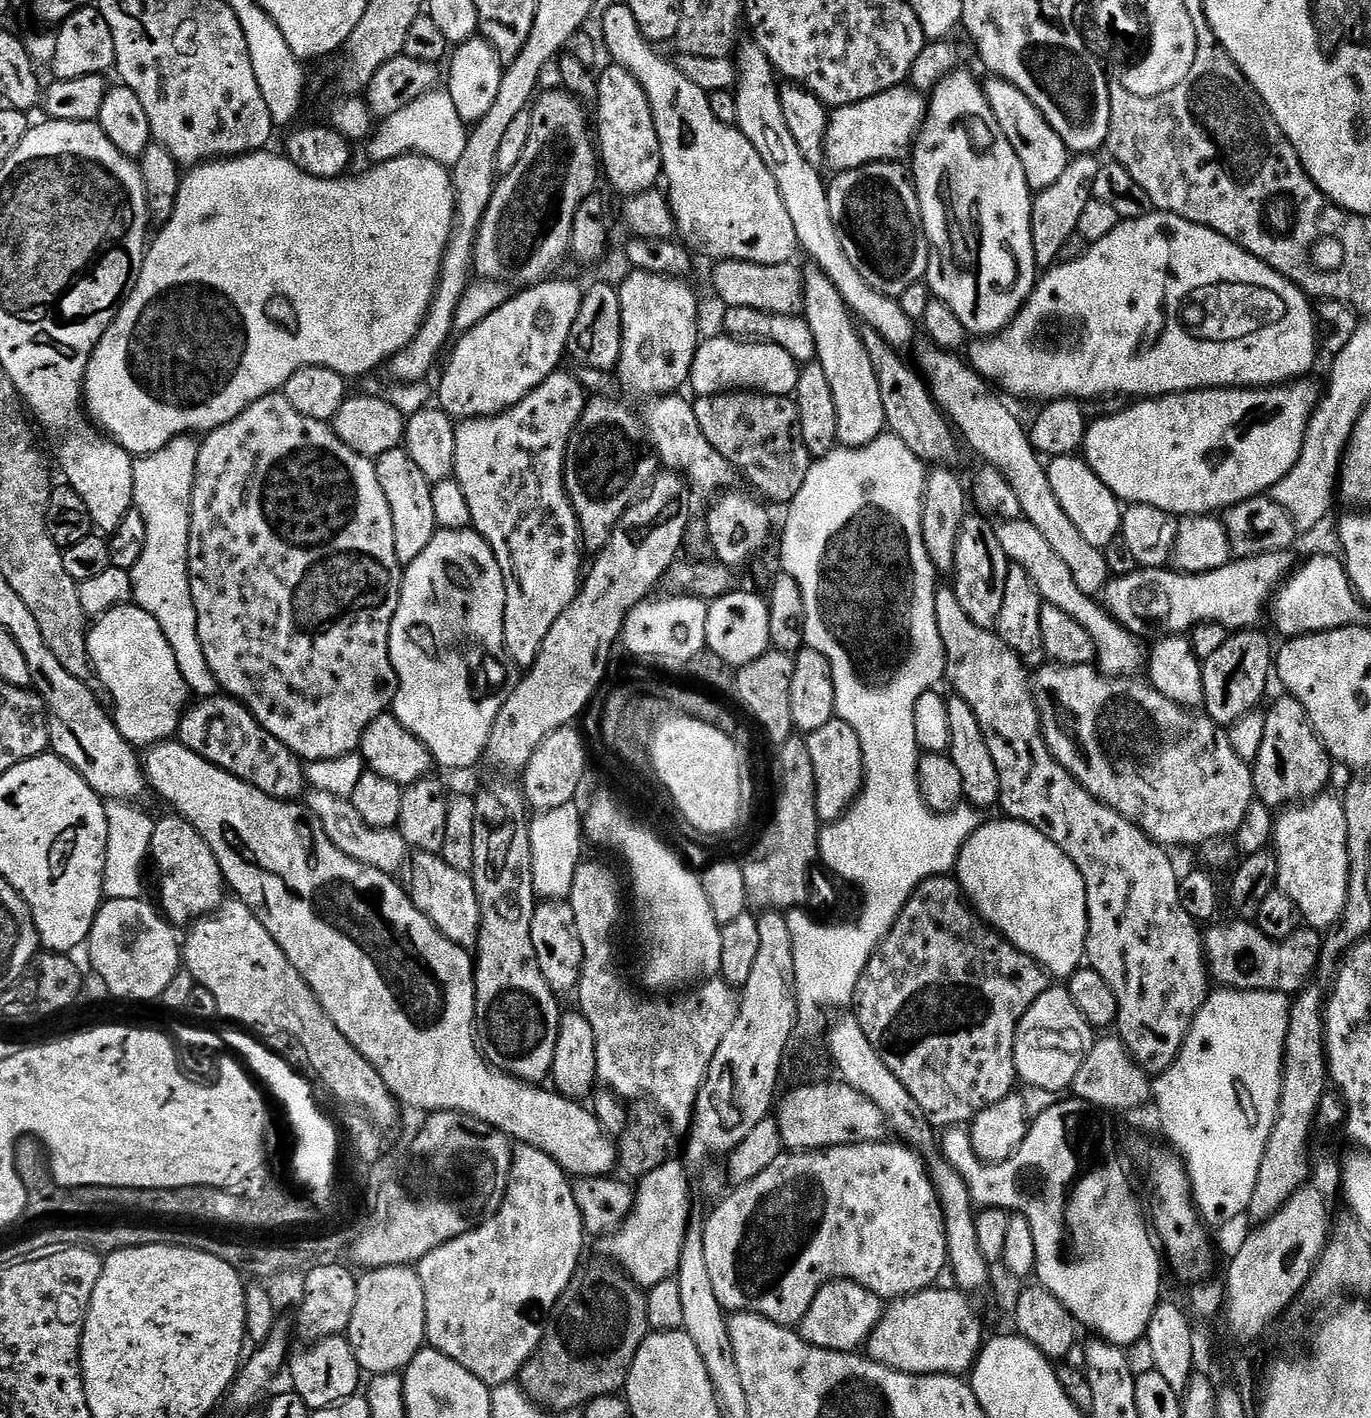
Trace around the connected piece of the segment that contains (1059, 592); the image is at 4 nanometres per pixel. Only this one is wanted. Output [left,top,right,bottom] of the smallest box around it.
[996,518,1146,676]

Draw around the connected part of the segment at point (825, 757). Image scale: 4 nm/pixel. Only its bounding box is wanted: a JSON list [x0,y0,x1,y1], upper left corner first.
[808,718,864,821]

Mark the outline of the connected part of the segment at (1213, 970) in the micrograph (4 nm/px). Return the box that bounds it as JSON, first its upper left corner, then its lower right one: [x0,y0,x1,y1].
[1203,919,1322,994]

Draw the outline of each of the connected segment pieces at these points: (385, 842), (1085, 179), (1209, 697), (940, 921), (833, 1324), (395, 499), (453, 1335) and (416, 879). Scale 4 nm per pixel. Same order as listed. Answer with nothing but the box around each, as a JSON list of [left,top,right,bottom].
[[306,790,410,874],[1032,154,1101,270],[1202,631,1274,726],[854,875,1050,1130],[798,1280,885,1353],[374,446,437,566],[418,1144,586,1389],[406,852,480,950]]

